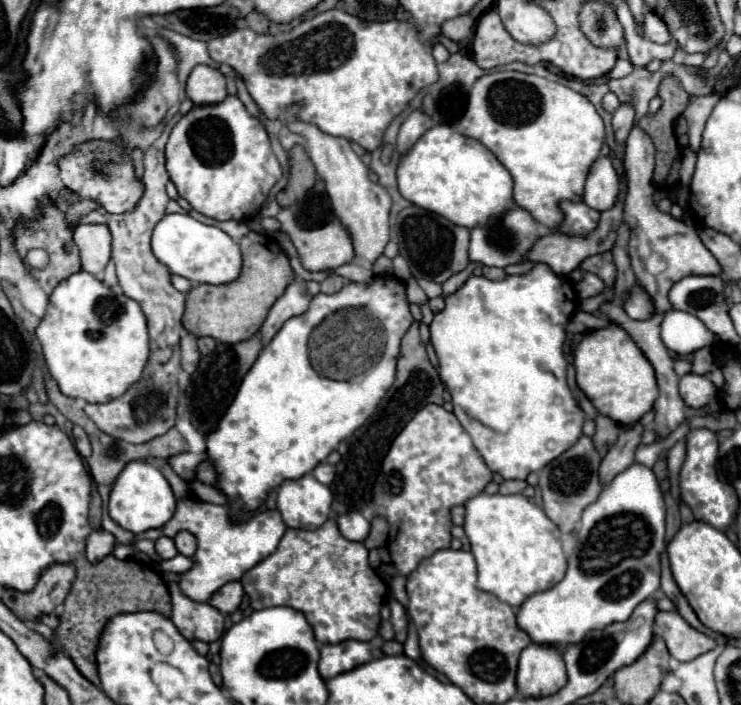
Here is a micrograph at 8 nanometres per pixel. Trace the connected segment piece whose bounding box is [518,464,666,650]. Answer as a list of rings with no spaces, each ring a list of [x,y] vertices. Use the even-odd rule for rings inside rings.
[[[632,464],[628,466],[624,472],[620,472],[604,490],[602,494],[598,496],[596,502],[592,502],[588,508],[584,508],[582,512],[582,518],[580,518],[580,524],[578,524],[578,544],[574,548],[574,554],[568,558],[568,570],[566,570],[566,576],[552,588],[544,590],[544,592],[536,592],[532,594],[520,608],[518,608],[518,626],[530,634],[532,642],[536,644],[552,644],[552,646],[558,646],[560,650],[564,650],[564,646],[568,644],[576,644],[576,642],[582,642],[586,632],[590,630],[596,630],[596,628],[606,628],[608,624],[616,622],[616,620],[628,620],[632,610],[644,602],[646,598],[652,598],[654,592],[660,588],[660,552],[664,550],[666,542],[664,542],[664,534],[666,534],[666,522],[664,522],[664,498],[662,498],[662,492],[660,492],[660,486],[658,486],[658,480],[652,472],[652,468],[646,468],[642,464]]]

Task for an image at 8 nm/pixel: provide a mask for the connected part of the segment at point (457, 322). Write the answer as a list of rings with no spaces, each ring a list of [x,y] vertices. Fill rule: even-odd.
[[[536,264],[530,272],[526,274],[518,274],[518,276],[506,276],[504,280],[488,280],[484,276],[476,278],[470,276],[466,280],[466,284],[462,288],[458,288],[454,294],[450,294],[446,298],[446,308],[438,314],[434,314],[434,320],[430,324],[430,334],[432,334],[432,346],[438,354],[438,362],[440,362],[440,378],[446,384],[446,388],[452,394],[452,404],[454,404],[454,414],[460,420],[460,424],[464,426],[464,430],[470,434],[474,446],[478,448],[480,456],[484,458],[484,462],[488,464],[488,468],[492,472],[498,472],[504,480],[526,480],[526,476],[530,472],[542,470],[544,464],[550,464],[556,456],[560,456],[562,452],[566,452],[572,444],[576,444],[576,440],[582,436],[582,426],[584,426],[584,412],[582,408],[578,410],[578,404],[568,388],[567,382],[567,361],[562,354],[562,346],[566,341],[566,327],[575,314],[578,307],[577,293],[574,286],[568,282],[568,278],[554,274],[554,270],[548,264]]]

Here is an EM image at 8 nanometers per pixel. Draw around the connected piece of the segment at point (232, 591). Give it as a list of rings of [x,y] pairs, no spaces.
[[[234,580],[234,582],[228,582],[224,584],[212,598],[210,598],[210,604],[214,608],[218,608],[220,612],[224,614],[232,614],[240,602],[244,598],[244,588],[242,588],[242,582],[240,580]]]

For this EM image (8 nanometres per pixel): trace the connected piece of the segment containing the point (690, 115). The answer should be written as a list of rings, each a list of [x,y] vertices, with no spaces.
[[[710,94],[710,96],[692,96],[690,104],[686,108],[686,120],[688,120],[688,138],[690,138],[690,150],[698,152],[700,150],[700,140],[702,140],[702,130],[704,124],[712,112],[712,106],[718,102],[720,94]]]

